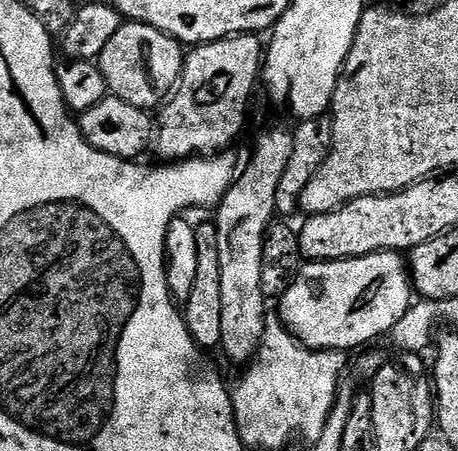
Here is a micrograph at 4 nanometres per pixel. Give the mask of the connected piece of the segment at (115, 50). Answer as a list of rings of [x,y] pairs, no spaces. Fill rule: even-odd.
[[[125,22],[101,50],[98,66],[105,74],[107,91],[112,96],[144,110],[155,110],[170,97],[183,75],[184,45],[169,34],[148,24]]]

